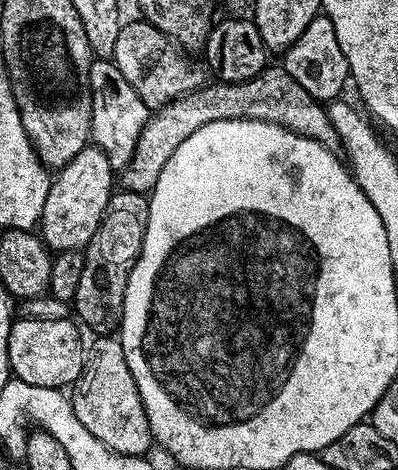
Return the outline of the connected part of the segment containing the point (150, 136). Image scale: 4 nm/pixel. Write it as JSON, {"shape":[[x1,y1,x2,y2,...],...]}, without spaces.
{"shape":[[272,63,254,79,242,83,230,83,217,80,216,85,205,83,185,97,174,99,168,105,155,110,142,127,142,135,138,135,138,147,134,147,134,155,127,167,119,170,118,185,121,190,130,193,151,194,158,183,158,175,162,175,162,167,166,167,166,159,178,151,178,147,198,127,206,127,206,123,218,123,222,119,254,119,286,127,298,135,306,135,318,143,332,147,337,144,334,127,328,118,327,108,314,100,306,87,298,84,298,79,284,70,283,64]]}

